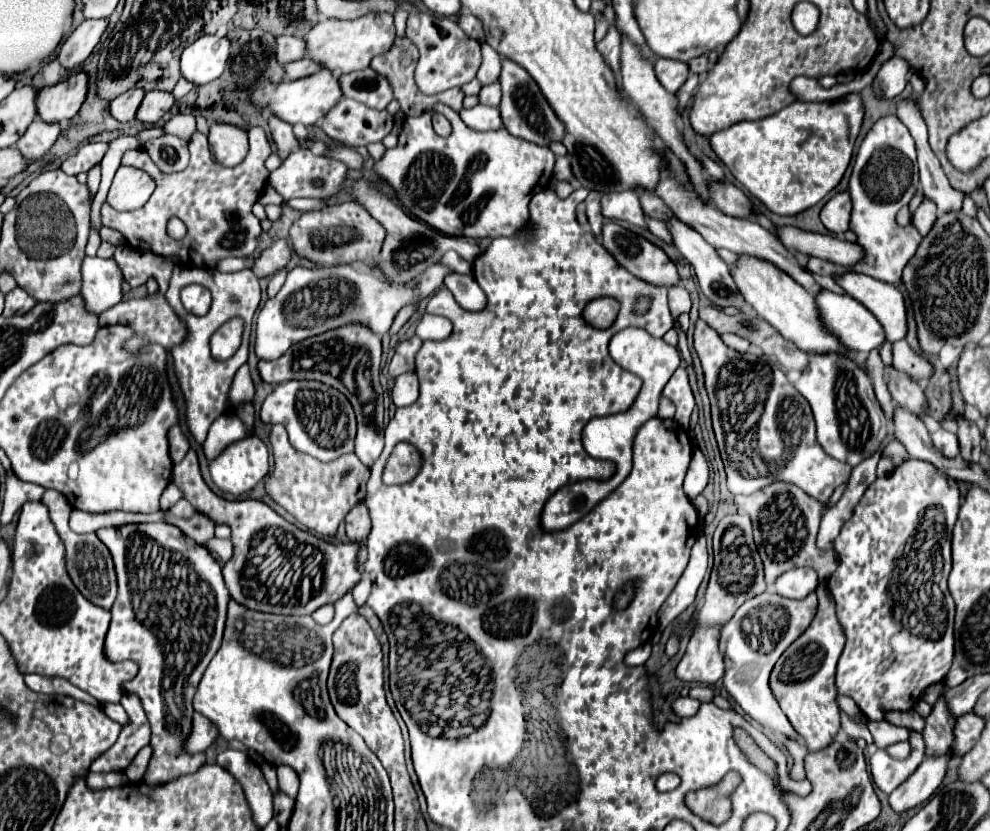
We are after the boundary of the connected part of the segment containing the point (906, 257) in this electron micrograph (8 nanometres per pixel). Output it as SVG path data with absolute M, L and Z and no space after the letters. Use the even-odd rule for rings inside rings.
M895 114L879 118L859 148L849 180L849 196L853 202L849 228L857 234L857 244L865 250L865 258L851 268L853 272L861 272L889 284L901 282L901 270L913 258L921 236L913 226L899 228L895 214L911 202L917 188L917 154L907 126Z

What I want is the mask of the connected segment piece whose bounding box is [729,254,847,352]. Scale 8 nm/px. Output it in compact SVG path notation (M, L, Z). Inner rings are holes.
M739 254L735 264L729 264L731 276L735 278L735 286L739 294L743 294L743 300L763 318L767 320L775 330L779 330L781 336L795 342L805 352L847 352L841 348L837 338L833 338L823 326L815 310L813 296L803 290L789 274L783 274L783 270L775 268L771 262L763 258L751 258L749 254Z

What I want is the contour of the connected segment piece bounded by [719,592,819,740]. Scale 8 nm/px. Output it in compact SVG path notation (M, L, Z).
M811 592L807 598L801 600L789 600L779 594L761 594L745 602L735 616L731 618L729 624L721 630L720 651L724 653L725 674L723 676L723 686L731 694L731 698L741 706L741 710L773 732L775 736L785 736L785 738L795 738L799 740L799 734L795 734L795 728L787 720L787 716L781 712L779 704L775 702L771 690L769 690L769 672L783 654L783 650L799 638L811 620L815 618L817 612L817 592Z

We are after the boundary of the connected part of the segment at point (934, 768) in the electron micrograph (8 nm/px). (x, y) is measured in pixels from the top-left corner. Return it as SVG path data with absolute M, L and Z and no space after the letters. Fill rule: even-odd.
M953 750L937 756L927 756L919 768L889 796L889 804L895 812L905 812L929 800L929 796L941 786Z

